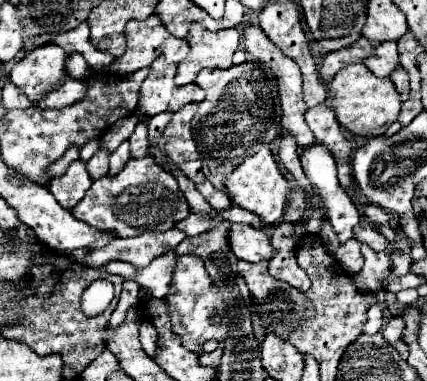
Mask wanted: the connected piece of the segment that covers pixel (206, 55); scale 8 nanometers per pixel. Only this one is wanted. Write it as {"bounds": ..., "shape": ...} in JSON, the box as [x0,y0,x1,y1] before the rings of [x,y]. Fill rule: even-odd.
{"bounds":[174,22,240,86],"shape":[[[200,22],[190,24],[190,32],[186,36],[190,44],[190,54],[184,62],[178,64],[178,72],[174,82],[178,86],[194,82],[196,74],[202,68],[228,68],[232,66],[232,56],[240,46],[240,34],[236,28],[210,32]]]}

